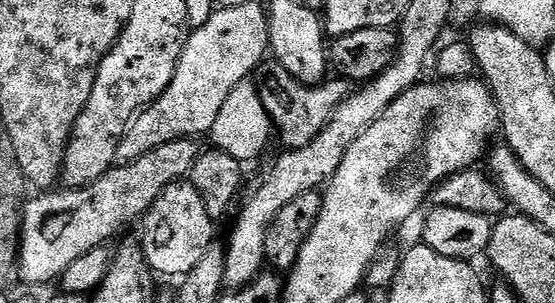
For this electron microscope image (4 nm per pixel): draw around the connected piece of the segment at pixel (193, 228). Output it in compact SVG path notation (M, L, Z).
M189 179L169 184L164 194L160 194L156 202L152 202L140 221L140 227L142 253L146 255L150 271L159 277L185 278L192 270L196 270L196 266L200 266L200 258L204 258L204 254L208 254L208 250L216 244L216 222L208 214L208 210L204 210L204 198L200 198L196 186Z

